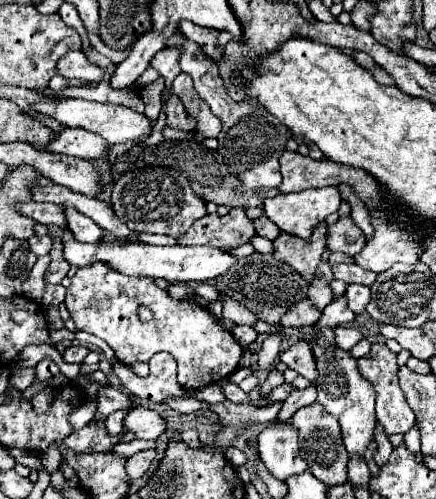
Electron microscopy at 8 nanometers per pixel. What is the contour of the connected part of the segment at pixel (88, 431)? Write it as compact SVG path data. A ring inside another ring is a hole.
M95 423L85 425L81 431L71 433L65 439L65 447L75 451L75 453L103 453L103 451L111 451L117 443L121 441L121 437L111 439L107 431L101 431L95 427Z

